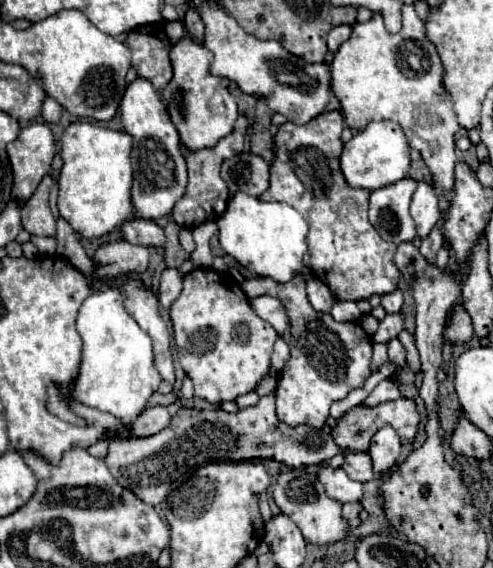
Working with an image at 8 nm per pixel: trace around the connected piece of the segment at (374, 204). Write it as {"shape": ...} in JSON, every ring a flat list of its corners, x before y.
{"shape":[[402,179,394,185,370,193,368,221,382,239,396,245,416,237,416,225,410,217,410,199,414,195,414,179]]}

